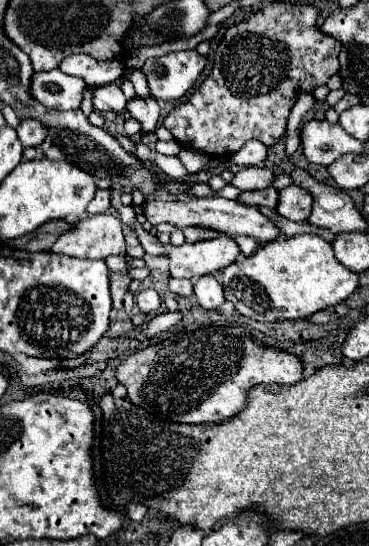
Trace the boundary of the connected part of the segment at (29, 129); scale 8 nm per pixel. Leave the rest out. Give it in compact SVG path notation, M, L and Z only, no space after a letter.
M21 120L19 128L17 128L17 136L25 148L39 146L45 140L45 134L47 134L47 130L37 120Z

